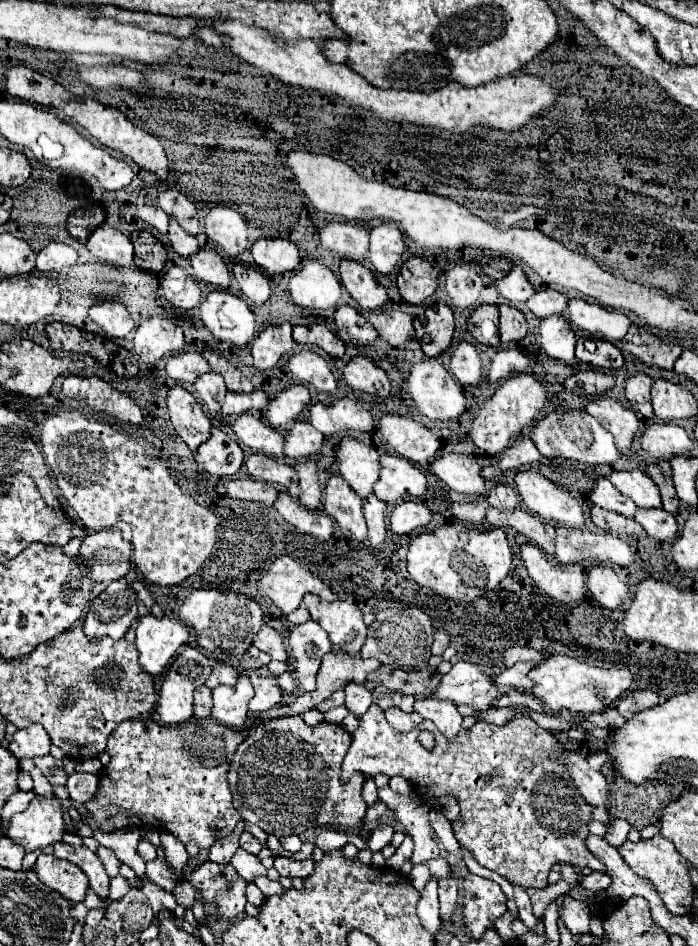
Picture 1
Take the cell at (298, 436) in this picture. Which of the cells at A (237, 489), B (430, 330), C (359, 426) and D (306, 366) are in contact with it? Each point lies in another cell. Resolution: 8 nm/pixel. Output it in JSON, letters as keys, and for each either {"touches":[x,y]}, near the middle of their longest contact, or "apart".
{"A":"apart","B":"apart","C":{"touches":[317,429]},"D":"apart"}

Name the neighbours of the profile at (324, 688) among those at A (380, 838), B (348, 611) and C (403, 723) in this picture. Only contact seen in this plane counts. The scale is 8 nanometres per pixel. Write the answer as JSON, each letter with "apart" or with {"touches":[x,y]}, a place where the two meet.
{"A":"apart","B":{"touches":[346,652]},"C":"apart"}

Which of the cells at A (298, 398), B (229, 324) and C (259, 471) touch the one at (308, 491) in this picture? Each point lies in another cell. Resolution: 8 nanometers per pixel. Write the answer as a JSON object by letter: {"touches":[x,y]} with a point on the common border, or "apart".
{"A":"apart","B":"apart","C":{"touches":[298,479]}}

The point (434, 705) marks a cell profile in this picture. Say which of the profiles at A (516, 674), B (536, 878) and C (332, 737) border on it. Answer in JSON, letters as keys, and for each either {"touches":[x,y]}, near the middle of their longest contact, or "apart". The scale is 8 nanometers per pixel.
{"A":"apart","B":{"touches":[440,730]},"C":"apart"}

